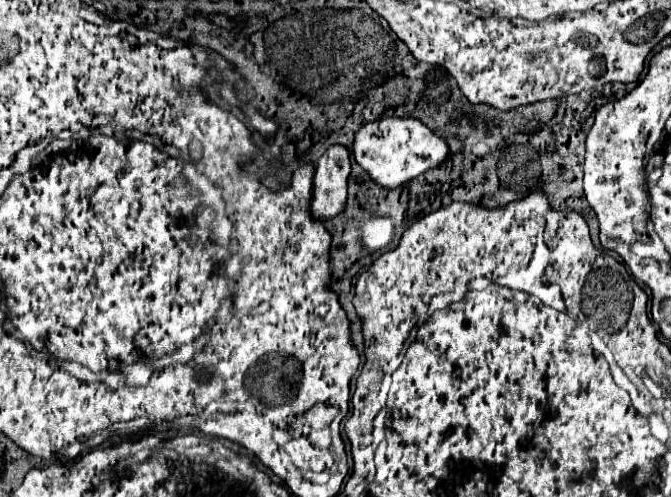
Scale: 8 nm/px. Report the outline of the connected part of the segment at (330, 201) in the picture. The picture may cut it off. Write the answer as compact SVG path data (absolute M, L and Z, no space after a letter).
M332 145L318 159L312 199L312 215L316 219L330 219L344 209L348 173L350 149L346 145Z

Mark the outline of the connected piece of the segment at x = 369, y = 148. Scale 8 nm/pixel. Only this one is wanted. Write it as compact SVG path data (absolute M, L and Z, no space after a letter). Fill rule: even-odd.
M382 117L362 125L354 135L352 147L356 163L386 189L400 187L402 183L418 177L420 173L440 165L448 157L444 139L436 137L420 119L414 117Z

